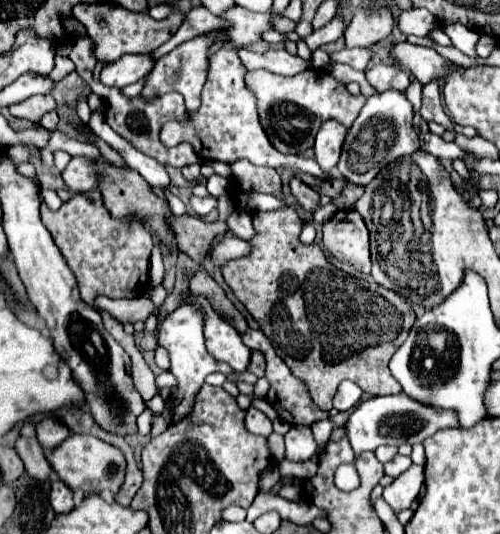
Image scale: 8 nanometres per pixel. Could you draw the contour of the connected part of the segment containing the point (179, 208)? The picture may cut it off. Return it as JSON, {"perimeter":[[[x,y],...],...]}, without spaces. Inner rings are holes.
{"perimeter":[[[163,188],[163,192],[165,192],[165,198],[167,198],[167,202],[171,204],[171,210],[173,210],[173,214],[175,216],[181,216],[181,214],[187,214],[187,208],[185,208],[185,204],[173,194],[173,192],[169,192],[167,188]]]}

